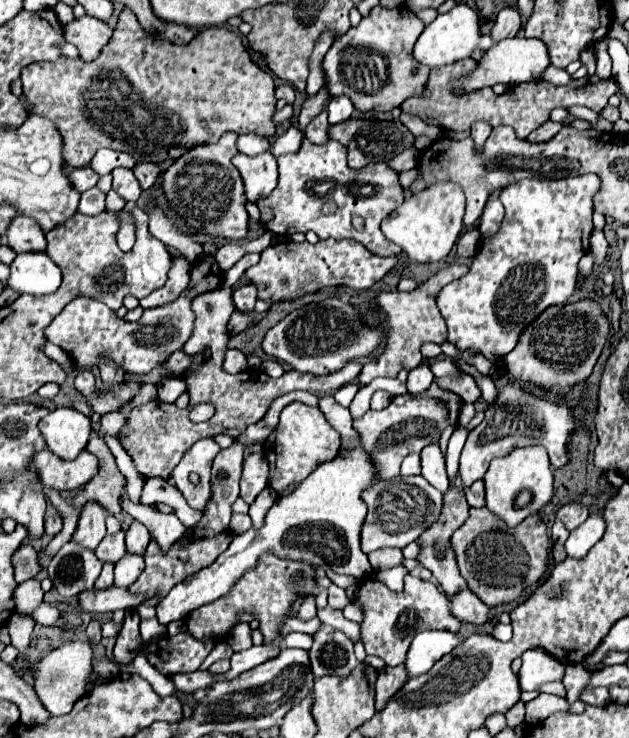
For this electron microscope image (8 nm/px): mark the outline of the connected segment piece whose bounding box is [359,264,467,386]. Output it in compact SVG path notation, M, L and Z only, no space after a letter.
M451 264L443 270L439 270L435 276L431 276L429 280L425 280L421 286L417 286L413 292L399 292L399 290L393 290L393 292L381 292L377 298L375 298L375 306L381 310L381 316L385 318L385 334L387 334L387 344L385 344L385 350L377 356L377 360L369 366L363 366L363 372L359 374L359 382L365 386L369 384L373 378L379 378L379 376L385 376L385 378L397 378L399 370L413 370L415 366L421 364L423 356L419 352L419 346L425 344L425 342L437 342L437 344L443 344L445 338L447 338L447 326L441 318L441 312L435 304L435 296L437 292L461 278L463 274L467 272L467 266L461 266L461 264Z

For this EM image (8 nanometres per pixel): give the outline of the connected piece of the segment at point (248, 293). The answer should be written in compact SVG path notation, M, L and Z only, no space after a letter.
M253 284L241 286L241 288L237 288L233 292L233 300L235 300L237 310L241 310L241 312L253 312L253 306L255 306L255 300L257 300L257 288Z

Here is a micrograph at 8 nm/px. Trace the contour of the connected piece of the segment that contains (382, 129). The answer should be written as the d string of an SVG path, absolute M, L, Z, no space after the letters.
M345 120L329 128L329 138L341 142L347 148L347 166L363 168L373 162L387 162L405 148L413 148L413 134L399 122L367 122L367 120Z

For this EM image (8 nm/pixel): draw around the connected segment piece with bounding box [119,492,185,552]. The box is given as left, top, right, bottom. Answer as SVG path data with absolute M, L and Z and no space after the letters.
M123 492L119 502L123 504L125 512L133 512L133 518L149 528L151 536L157 540L157 544L161 546L163 552L167 552L169 546L185 534L185 526L179 522L179 518L175 514L163 514L163 512L155 510L153 506L133 504L127 496L127 492Z

